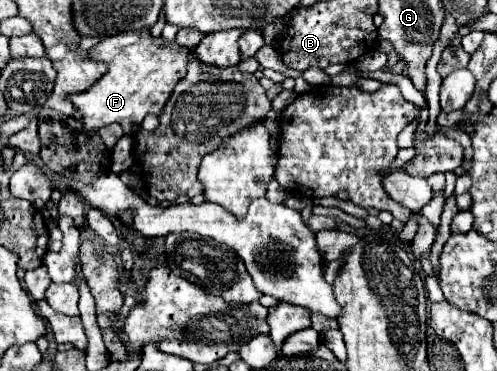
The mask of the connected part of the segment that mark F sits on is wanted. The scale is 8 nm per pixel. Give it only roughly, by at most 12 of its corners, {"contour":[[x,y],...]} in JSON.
{"contour":[[150,29],[88,51],[108,73],[70,97],[84,129],[160,117],[190,49]]}

